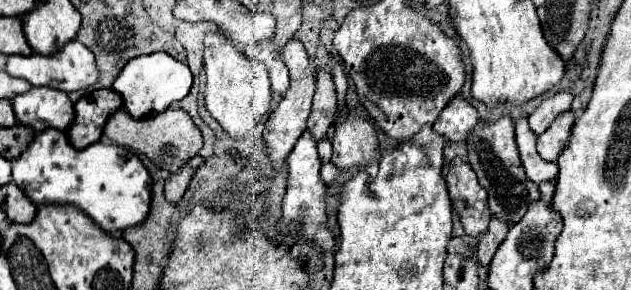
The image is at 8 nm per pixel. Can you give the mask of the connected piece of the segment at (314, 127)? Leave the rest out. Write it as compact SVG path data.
M318 69L316 79L318 83L314 93L312 113L308 117L308 131L314 135L314 139L322 139L326 137L338 107L336 107L336 87L334 87L332 73L328 69Z

